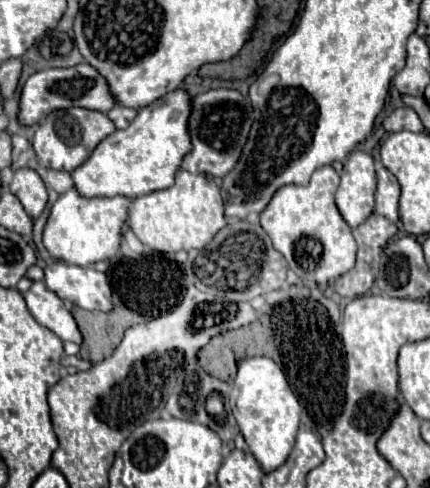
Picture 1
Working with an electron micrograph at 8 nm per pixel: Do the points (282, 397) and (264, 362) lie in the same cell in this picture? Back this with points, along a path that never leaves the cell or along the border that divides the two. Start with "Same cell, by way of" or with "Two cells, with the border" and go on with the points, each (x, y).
Same cell, by way of (272, 381)

